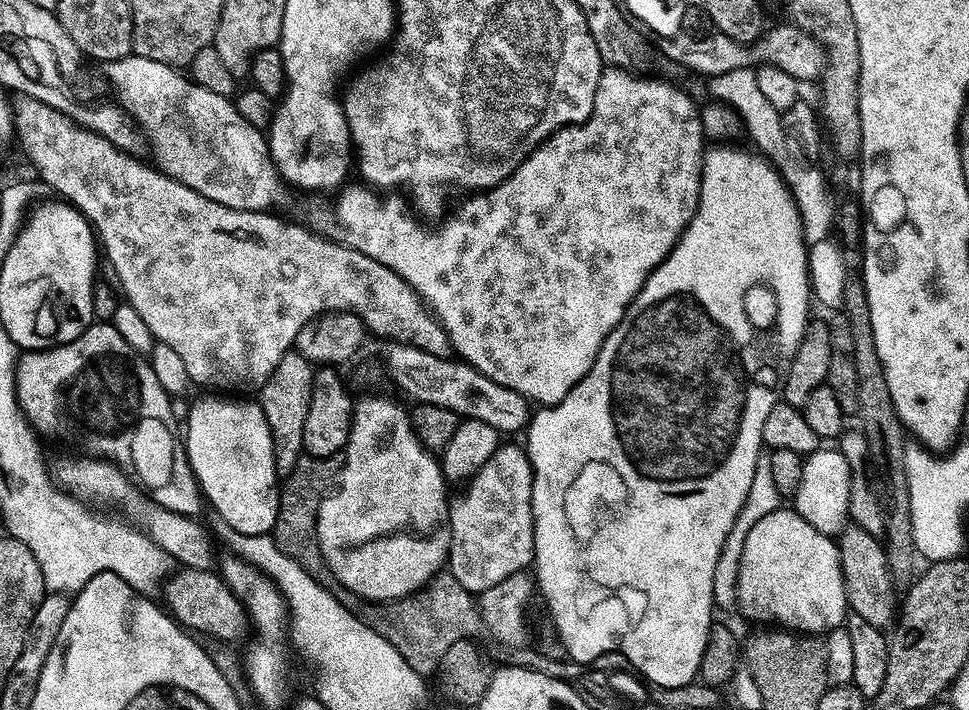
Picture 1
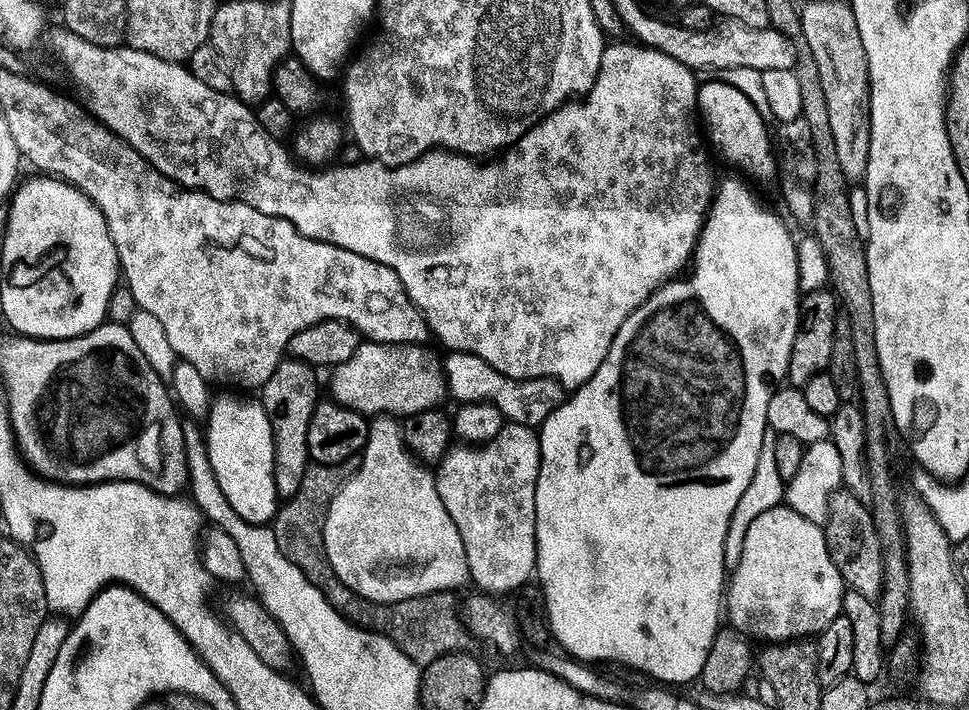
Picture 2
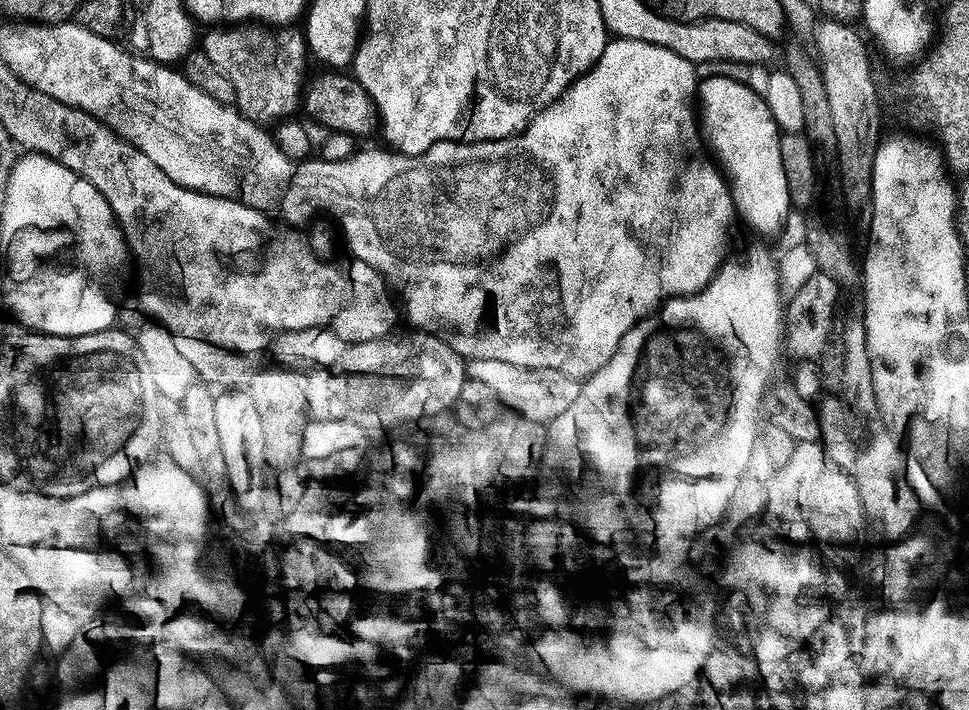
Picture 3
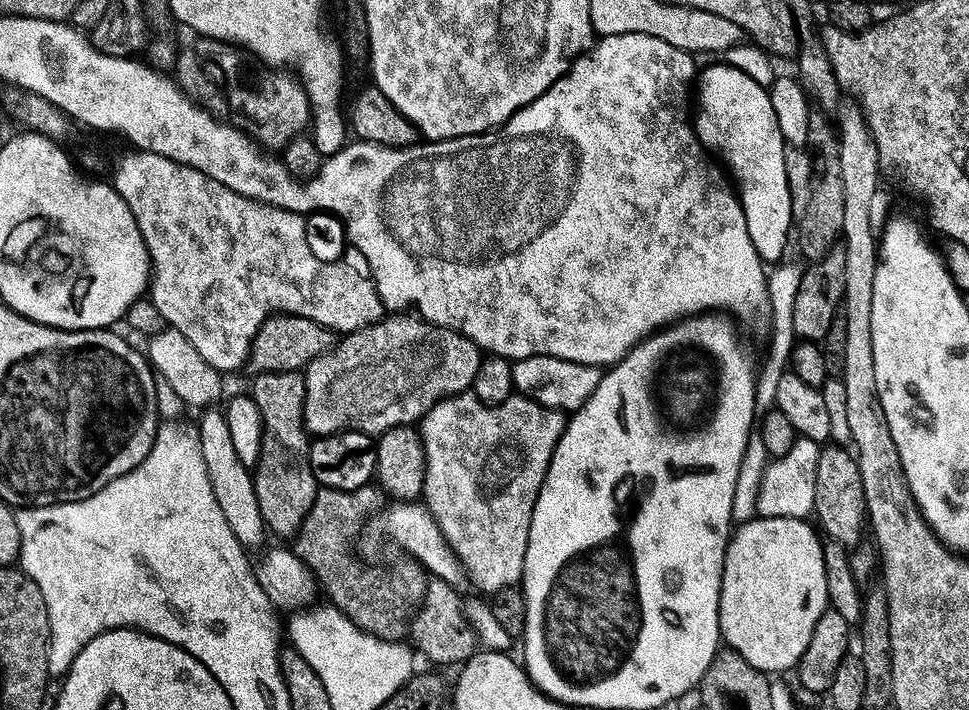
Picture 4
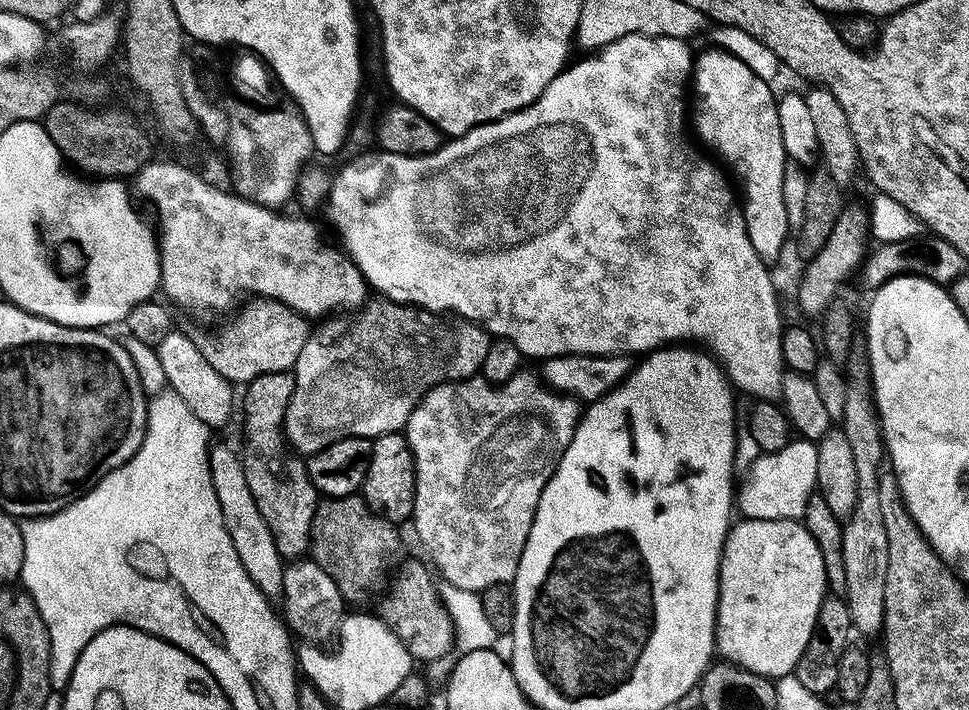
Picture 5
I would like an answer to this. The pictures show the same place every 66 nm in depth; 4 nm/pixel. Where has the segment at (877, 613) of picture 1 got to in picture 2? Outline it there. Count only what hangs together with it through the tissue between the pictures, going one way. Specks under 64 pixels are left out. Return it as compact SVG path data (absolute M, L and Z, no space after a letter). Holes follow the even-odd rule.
M847 490L833 492L828 503L827 518L823 524L827 539L828 553L845 585L875 601L881 592L884 567L881 558L881 542L874 530L872 513L869 507Z

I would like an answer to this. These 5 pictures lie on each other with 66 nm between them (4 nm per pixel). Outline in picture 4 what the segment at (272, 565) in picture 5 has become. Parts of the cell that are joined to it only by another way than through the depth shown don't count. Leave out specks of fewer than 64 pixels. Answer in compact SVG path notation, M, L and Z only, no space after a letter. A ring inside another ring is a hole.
M208 410L198 423L200 434L200 449L202 450L202 462L206 462L206 474L210 478L210 486L214 490L214 498L218 498L218 506L222 506L222 514L230 530L234 530L234 538L243 545L246 550L258 547L266 537L266 529L261 511L258 508L257 495L254 494L254 486L249 465L238 458L238 450L234 450L234 438L230 438L230 426L225 413Z

